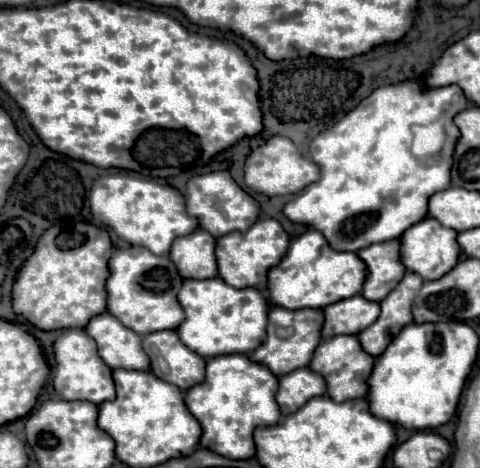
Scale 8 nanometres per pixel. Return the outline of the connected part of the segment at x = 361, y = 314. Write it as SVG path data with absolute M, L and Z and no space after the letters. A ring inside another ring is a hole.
M354 295L342 301L336 301L324 309L324 339L334 335L358 335L380 315L380 303L362 299Z

